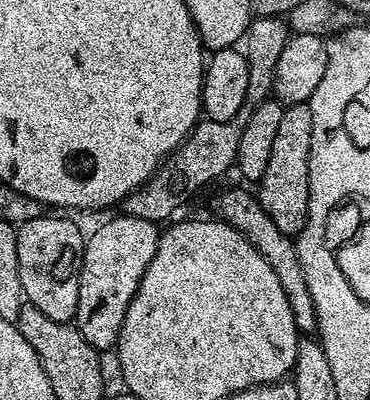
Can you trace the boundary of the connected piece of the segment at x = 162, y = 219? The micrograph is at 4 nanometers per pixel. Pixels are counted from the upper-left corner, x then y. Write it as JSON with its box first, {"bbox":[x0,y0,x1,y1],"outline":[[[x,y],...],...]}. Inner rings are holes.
{"bbox":[123,17,287,224],"outline":[[[254,17],[249,27],[239,36],[235,49],[247,60],[247,96],[245,106],[239,108],[231,120],[211,120],[205,118],[198,121],[193,131],[181,141],[181,147],[174,150],[162,162],[160,168],[143,183],[138,190],[131,192],[123,203],[124,213],[135,216],[139,220],[151,220],[165,224],[174,217],[173,213],[188,200],[192,194],[200,192],[204,186],[221,178],[237,164],[239,139],[243,136],[243,128],[247,128],[247,120],[251,120],[253,107],[266,101],[273,92],[273,73],[279,60],[279,52],[283,52],[287,41],[287,26],[280,17]]]}

